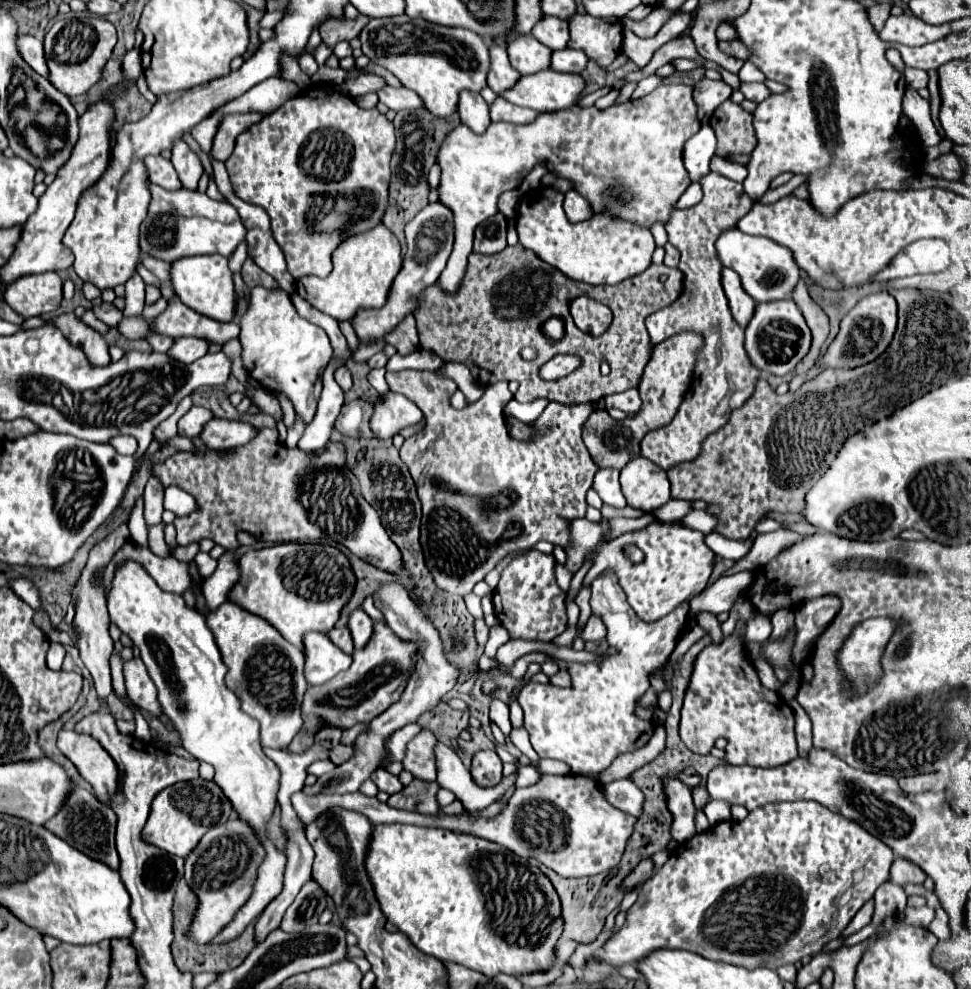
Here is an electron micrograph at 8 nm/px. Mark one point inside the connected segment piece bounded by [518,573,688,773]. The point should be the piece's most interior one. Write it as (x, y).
(587, 725)

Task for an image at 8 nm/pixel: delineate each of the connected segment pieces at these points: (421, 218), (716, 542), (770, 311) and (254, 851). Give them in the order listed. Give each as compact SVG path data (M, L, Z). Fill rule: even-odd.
M442 201L428 203L408 225L406 225L406 243L408 243L408 253L404 257L404 265L400 275L394 279L390 297L382 309L370 309L370 311L358 311L354 317L352 325L356 335L360 337L360 349L352 355L356 361L366 361L374 353L382 351L386 341L384 335L394 329L408 313L414 313L418 305L418 295L422 289L432 285L442 269L446 267L446 261L450 257L450 249L454 245L454 213L450 209L444 209Z
M716 531L708 533L704 541L706 541L706 545L708 545L718 557L722 557L722 559L732 559L732 561L742 559L742 557L748 553L750 545L752 545L750 539L746 539L746 541L732 541L732 539L728 539L728 537L722 537L722 535L716 533Z
M792 299L758 303L752 321L746 327L746 351L752 363L772 375L788 375L808 353L812 343L812 333L800 307Z
M230 819L228 823L210 829L198 843L198 849L186 857L184 879L200 899L194 925L188 933L196 943L208 943L214 939L234 919L234 913L246 905L246 897L250 897L254 889L254 877L258 877L256 873L264 857L266 849L258 831L242 819Z

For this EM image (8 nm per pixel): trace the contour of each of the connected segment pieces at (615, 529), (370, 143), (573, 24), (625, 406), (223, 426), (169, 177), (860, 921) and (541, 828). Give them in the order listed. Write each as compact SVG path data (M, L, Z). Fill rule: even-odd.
M644 513L642 517L638 519L624 519L624 517L616 517L616 519L610 519L610 537L618 537L620 533L626 533L626 531L636 531L636 529L642 529L646 527L648 523L652 523L654 517L650 513Z
M314 83L272 115L242 131L236 139L234 153L226 161L234 193L268 213L274 239L294 279L304 275L326 277L332 271L332 251L346 237L380 225L388 209L390 157L396 145L392 121L378 109L358 107L352 97L338 95L336 91L324 93L322 89L334 89L334 85ZM350 193L370 193L372 199L372 207L366 205L366 211L356 217L354 225L336 227L330 233L322 227L308 227L306 213L314 195L340 197Z
M578 15L570 21L568 47L582 49L590 59L608 67L620 55L622 39L618 35L610 35L610 19Z
M632 389L632 391L624 391L624 393L616 393L616 395L610 395L606 397L606 409L620 409L620 411L626 411L628 415L636 413L640 409L640 397L638 397L638 389Z
M212 419L206 423L202 431L202 441L210 449L234 449L246 445L254 439L258 429L244 421L228 421L228 419Z
M150 155L150 157L146 157L146 167L148 167L150 183L156 183L170 191L176 191L182 187L182 183L178 181L178 173L168 159L164 159L160 155Z
M866 901L866 905L854 915L854 919L850 921L850 925L842 931L842 937L848 937L848 935L860 931L864 925L868 925L870 919L872 919L872 913L874 913L874 901Z
M542 775L542 779L536 785L516 789L514 795L510 797L504 813L500 813L494 819L474 819L466 815L420 815L420 813L410 813L410 811L400 811L392 809L386 803L380 803L376 797L366 797L362 793L344 793L344 795L318 795L318 797L306 797L302 791L292 795L292 807L298 813L298 817L308 825L318 821L320 813L326 813L326 809L350 809L366 815L372 825L382 825L382 823L412 823L412 825L424 825L424 827L444 827L452 831L462 831L462 833L474 833L478 837L484 837L488 841L494 841L498 845L504 845L506 849L514 851L520 857L534 857L546 867L554 869L562 877L586 877L586 875L596 875L602 871L610 871L614 865L618 865L626 841L632 833L632 827L636 823L636 817L612 807L602 793L598 791L598 783L582 777L582 775Z

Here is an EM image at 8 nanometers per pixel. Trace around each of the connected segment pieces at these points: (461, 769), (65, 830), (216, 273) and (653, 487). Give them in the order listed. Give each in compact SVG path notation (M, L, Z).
M438 741L434 749L436 749L434 755L438 765L438 783L444 789L450 789L456 795L456 799L464 803L466 811L478 811L488 807L490 803L498 801L516 783L518 773L514 771L512 775L506 775L504 781L500 781L496 787L490 787L490 789L478 787L470 777L470 771L464 767L464 763L460 761L458 753L452 747Z
M74 785L72 793L70 793L70 801L62 807L62 811L50 819L44 827L54 831L60 839L64 839L68 845L80 849L82 853L104 861L106 865L110 865L112 869L118 869L120 861L118 861L118 853L116 853L116 845L114 845L114 829L116 829L116 813L102 805L92 793L88 793L86 789L80 789Z
M200 255L200 257L184 257L172 263L172 289L178 293L184 305L190 309L212 317L216 321L234 321L236 319L236 303L238 295L232 281L232 271L228 267L228 259L222 255Z
M636 457L620 471L620 485L628 505L642 511L652 511L670 501L666 471L646 457Z

